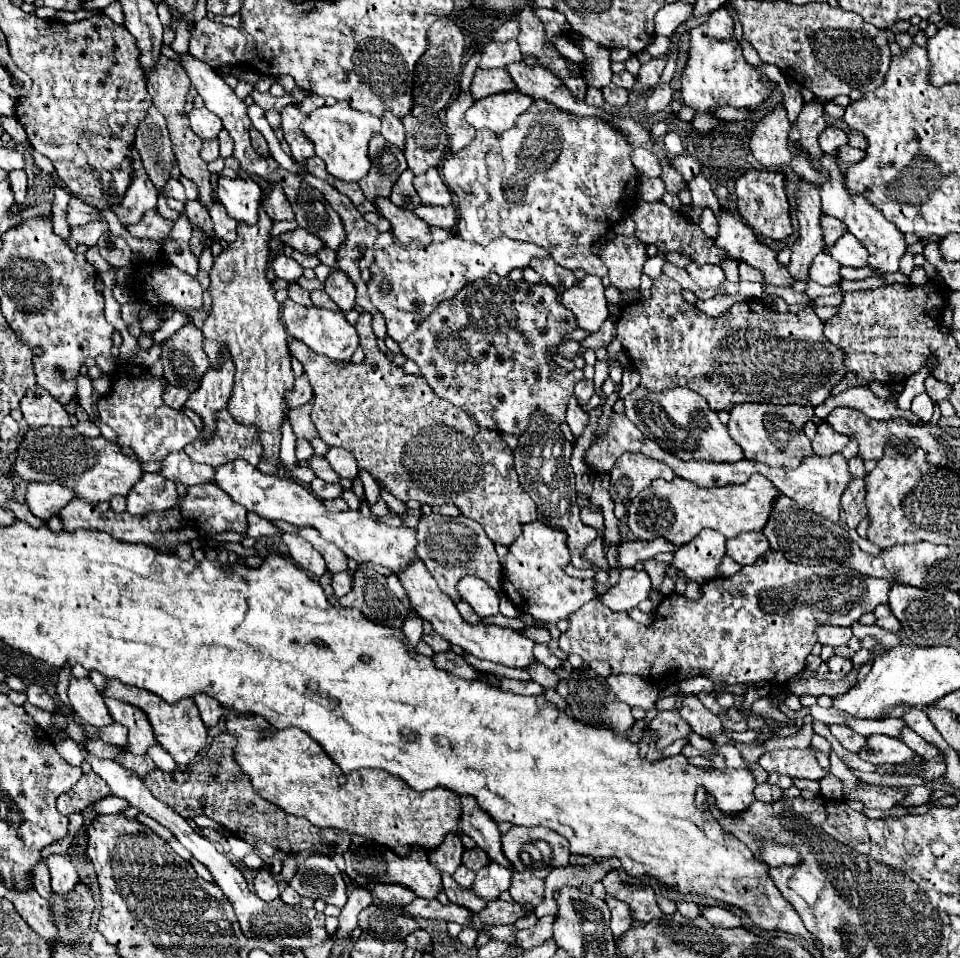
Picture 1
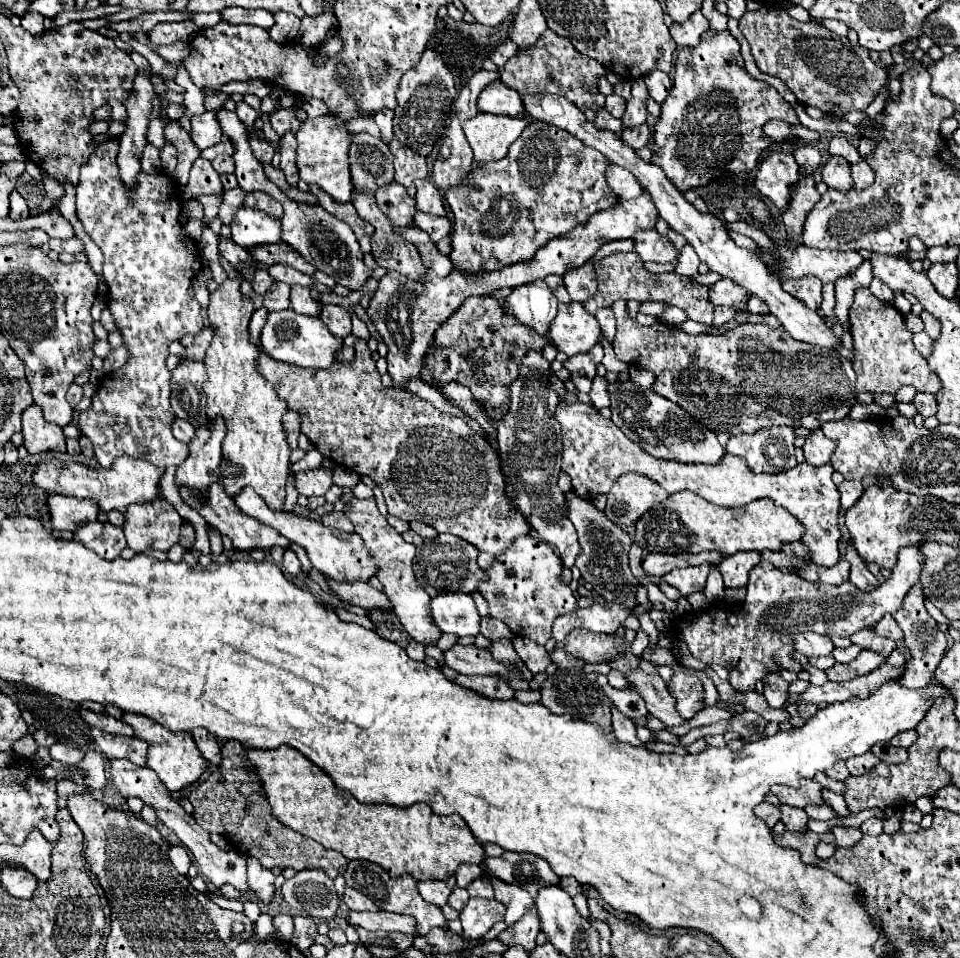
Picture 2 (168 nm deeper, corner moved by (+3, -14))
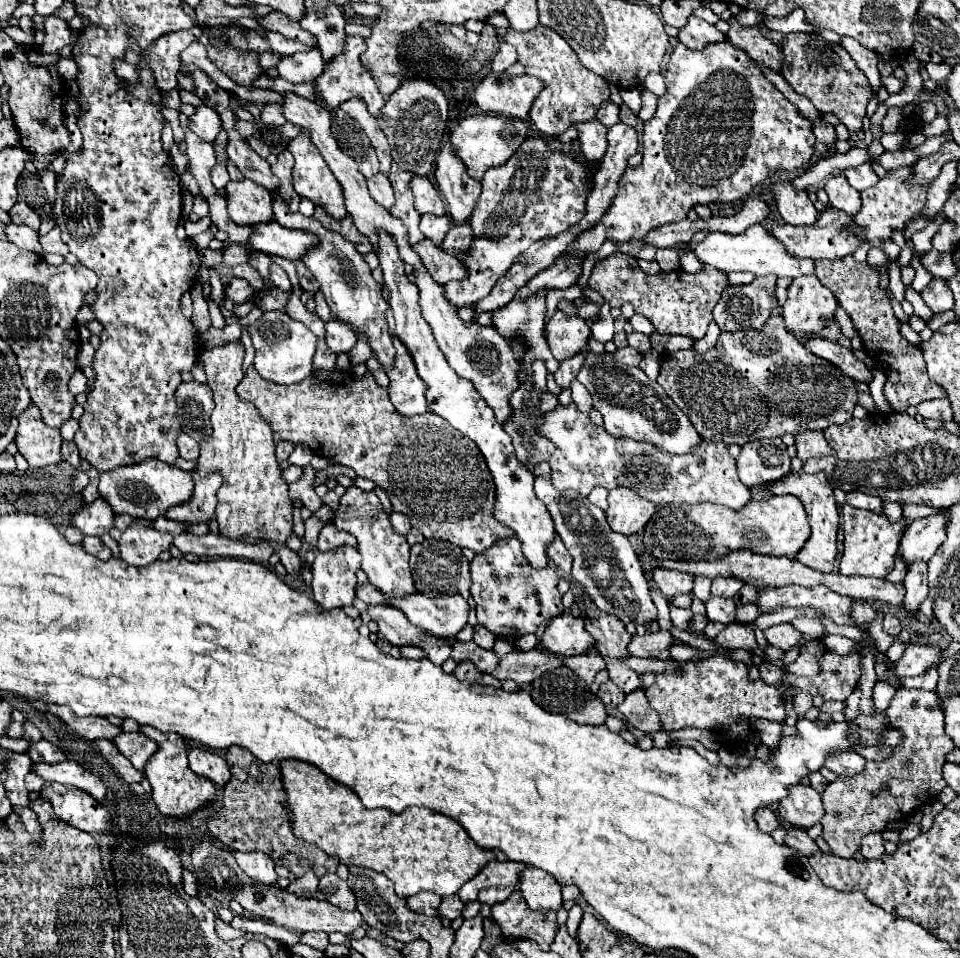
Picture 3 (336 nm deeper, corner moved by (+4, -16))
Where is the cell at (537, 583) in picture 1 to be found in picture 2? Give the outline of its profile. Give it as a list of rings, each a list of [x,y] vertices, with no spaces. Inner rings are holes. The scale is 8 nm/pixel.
[[[534,536],[516,538],[514,546],[498,556],[486,574],[488,582],[480,586],[480,594],[490,606],[490,616],[502,620],[516,636],[526,636],[542,646],[552,638],[554,620],[580,608],[572,590],[560,578],[560,556],[546,542]]]

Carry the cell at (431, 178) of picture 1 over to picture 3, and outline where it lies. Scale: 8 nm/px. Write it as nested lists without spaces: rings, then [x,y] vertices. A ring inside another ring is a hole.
[[[415,176],[409,186],[411,186],[411,192],[413,192],[415,210],[419,214],[427,214],[427,212],[435,214],[435,216],[443,216],[445,214],[443,198],[441,198],[439,190],[433,186],[433,182],[429,178]]]

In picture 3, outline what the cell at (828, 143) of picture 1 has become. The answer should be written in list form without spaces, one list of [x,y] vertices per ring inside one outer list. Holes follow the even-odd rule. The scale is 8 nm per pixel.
[[[843,174],[831,176],[825,184],[825,192],[829,196],[829,206],[835,210],[845,212],[847,216],[855,216],[855,212],[861,210],[861,196],[847,184],[847,178]]]

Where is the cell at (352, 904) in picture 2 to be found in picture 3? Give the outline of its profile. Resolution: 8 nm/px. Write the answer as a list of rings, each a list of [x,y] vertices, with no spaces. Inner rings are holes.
[[[325,874],[319,878],[319,892],[341,910],[355,910],[355,896],[349,890],[347,882],[341,880],[337,874]]]

